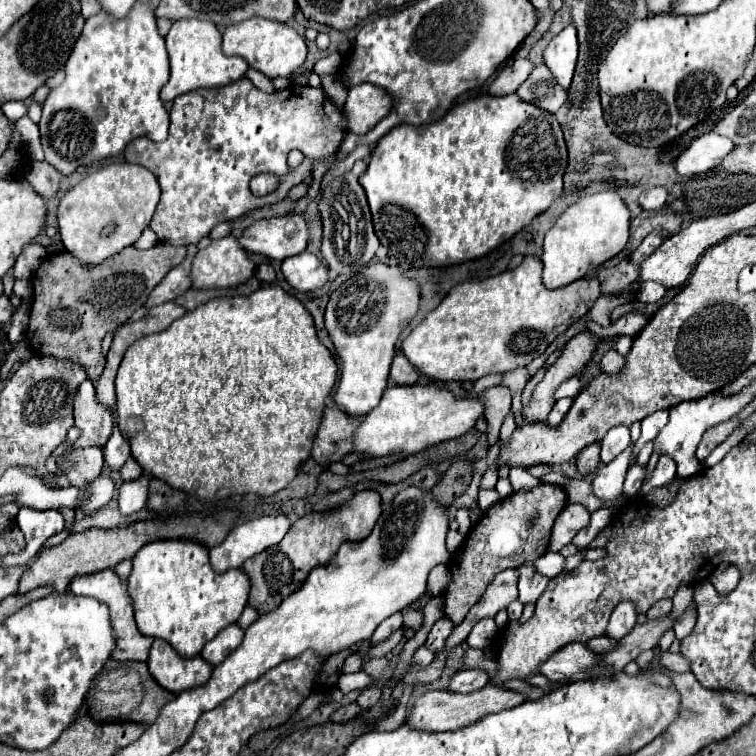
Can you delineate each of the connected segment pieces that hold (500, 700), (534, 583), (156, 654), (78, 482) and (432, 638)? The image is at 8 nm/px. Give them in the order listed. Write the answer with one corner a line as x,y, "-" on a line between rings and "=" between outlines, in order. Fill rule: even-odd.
486,685
478,691
472,693
448,693
448,691
426,691
420,695
406,715
406,725
416,729
416,731
428,731
428,733
438,733
438,731
456,731
466,725
472,725
474,721
484,719
490,713
498,713
510,707
516,707
524,703
524,695
510,691
510,689
498,689
496,685
=
528,561
528,563
524,563
524,565
516,567
516,569
518,569
518,589
520,589
520,597
518,599
524,605
526,603
534,603
542,595
542,591
546,589
550,579
544,577
542,573
538,573
532,561
=
154,639
150,657
148,657
148,669
152,677
168,691
172,693
182,693
188,689
202,687
212,673
212,667
202,661
202,657
192,657
192,659
182,659
174,649
162,641
=
72,427
66,435
66,441
72,443
72,447
66,449
64,455
62,455
62,457
70,457
68,459
70,465
58,463
58,469
68,477
68,481
74,487
82,487
82,485
88,485
90,481
94,481
100,475
104,459
102,459
102,451
98,447
88,447
88,449
76,447
74,445
76,439
78,439
78,429
=
446,617
438,619
438,621
434,623
434,627
430,629
430,633
428,633
426,645
428,645
432,651
438,651
438,649
442,649
444,641
446,641
446,637
448,637
448,633
450,633
452,629
454,629
454,625
450,623
450,619
446,619

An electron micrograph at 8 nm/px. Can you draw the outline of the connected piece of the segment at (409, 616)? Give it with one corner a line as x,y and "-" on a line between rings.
402,609
402,617
404,617
404,625
412,627
412,629
420,629
422,625
422,611
420,609

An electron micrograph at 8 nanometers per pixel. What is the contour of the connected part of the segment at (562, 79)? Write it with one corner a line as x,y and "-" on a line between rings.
566,27
564,31
560,31
544,51
544,65
552,71
562,89
570,87
576,57
578,57
578,39
574,27

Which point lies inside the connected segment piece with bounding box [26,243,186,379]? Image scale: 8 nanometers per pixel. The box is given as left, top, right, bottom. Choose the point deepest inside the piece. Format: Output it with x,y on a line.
75,306

